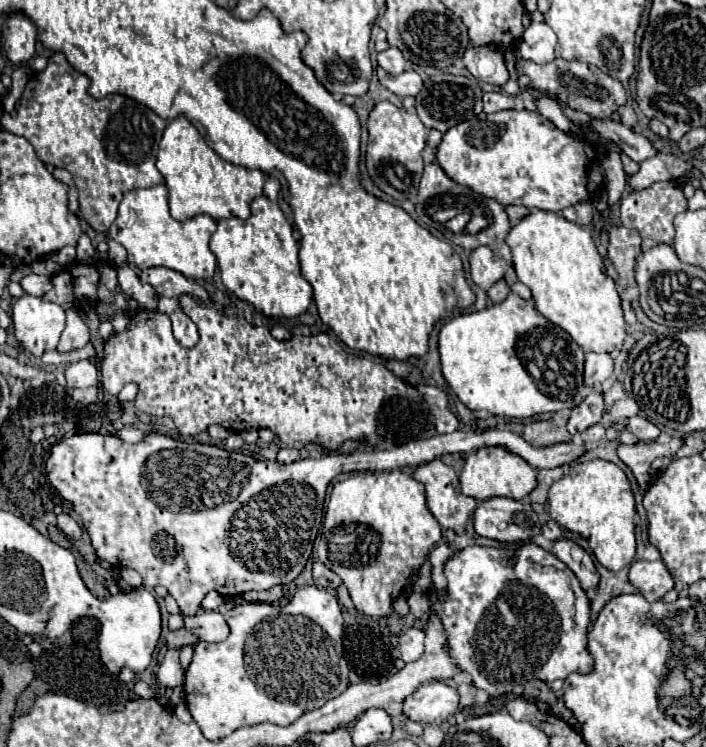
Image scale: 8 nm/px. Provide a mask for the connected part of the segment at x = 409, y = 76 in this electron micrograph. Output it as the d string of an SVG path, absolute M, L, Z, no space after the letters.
M378 67L378 81L398 97L418 95L422 89L422 77L416 71L404 71L402 75L388 75L384 69Z

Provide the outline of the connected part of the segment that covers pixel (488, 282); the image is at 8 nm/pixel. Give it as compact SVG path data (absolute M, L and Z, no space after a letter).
M478 247L470 255L470 275L478 287L490 289L504 277L504 267L502 261L488 247Z

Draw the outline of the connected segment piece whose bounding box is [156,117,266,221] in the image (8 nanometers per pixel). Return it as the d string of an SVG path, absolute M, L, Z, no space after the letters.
M178 117L168 123L164 129L158 161L158 171L164 175L164 181L170 191L170 213L176 221L188 221L196 215L210 215L212 219L250 217L250 203L254 197L262 195L266 175L258 169L246 169L232 165L220 159L198 133L198 129L184 117Z

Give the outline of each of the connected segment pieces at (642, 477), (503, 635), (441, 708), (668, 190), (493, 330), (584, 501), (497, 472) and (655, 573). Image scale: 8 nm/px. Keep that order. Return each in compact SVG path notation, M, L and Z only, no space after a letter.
M672 437L668 443L636 443L636 445L620 445L618 457L632 469L638 485L646 491L658 477L651 467L652 461L662 455L674 455L684 445L684 439Z
M536 543L510 545L510 547L482 547L470 545L454 553L446 565L446 593L436 595L430 611L442 621L448 635L450 657L456 665L472 677L474 687L498 697L510 693L510 683L526 683L540 679L552 683L554 679L566 679L570 673L590 673L594 659L588 651L588 627L584 631L574 621L574 591L570 577L562 561L544 551Z
M442 681L420 685L404 699L404 715L418 723L444 723L458 709L458 691Z
M658 181L642 191L630 191L622 197L620 221L624 227L636 229L642 239L650 237L654 243L672 243L674 241L674 217L688 209L688 201L682 193L680 181Z
M510 293L502 303L486 307L476 313L458 315L446 321L438 335L438 349L442 361L442 373L452 385L460 401L472 411L490 411L500 417L526 419L540 413L556 413L564 407L576 407L586 395L582 383L584 371L584 351L582 347L558 325L542 317L532 299L522 299Z
M602 459L574 463L570 471L550 487L548 505L550 517L568 531L582 535L606 569L620 571L634 561L634 495L626 473L618 465Z
M482 447L466 455L466 463L460 475L460 487L464 495L474 497L476 501L484 501L496 495L524 499L536 487L536 469L504 447Z
M636 561L632 567L630 567L630 583L634 587L640 589L640 593L648 599L648 601L658 601L662 599L672 587L674 587L674 579L672 575L668 573L666 565L662 561Z

